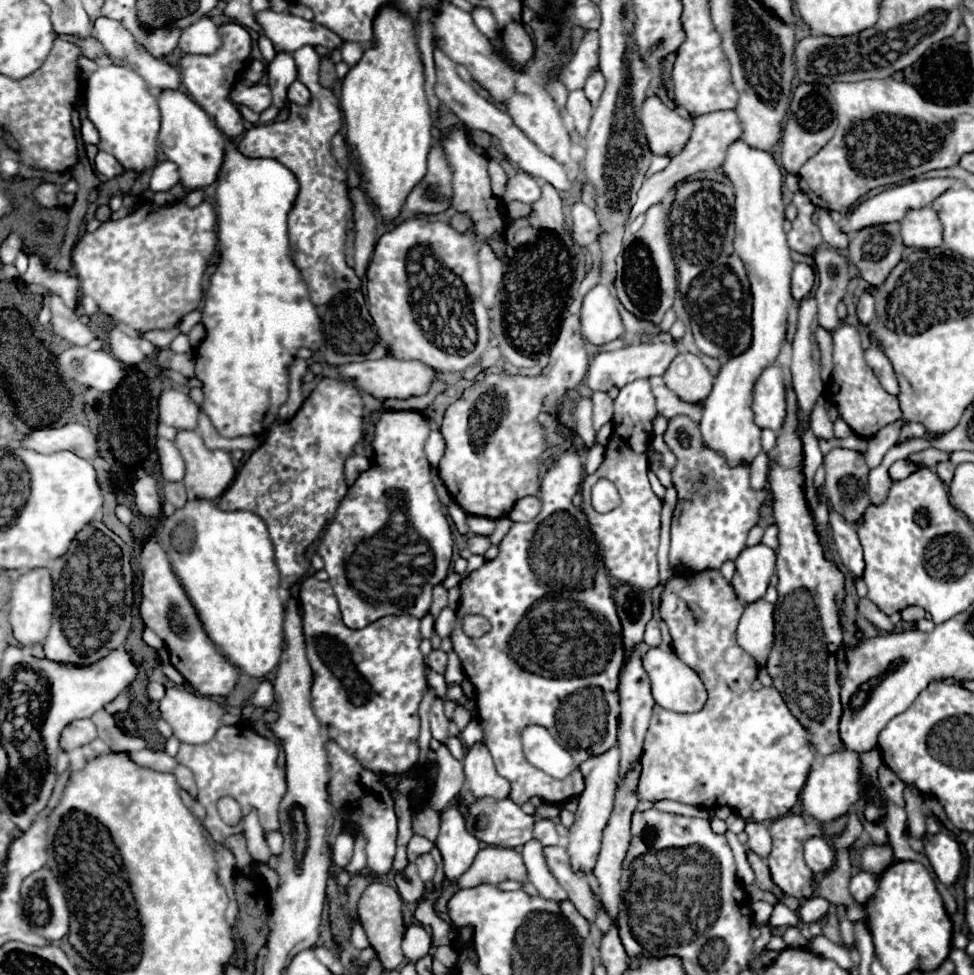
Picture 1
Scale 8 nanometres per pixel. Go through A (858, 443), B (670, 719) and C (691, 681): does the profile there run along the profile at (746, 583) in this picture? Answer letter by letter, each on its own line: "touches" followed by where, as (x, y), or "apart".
A: apart
B: touches (736, 594)
C: apart

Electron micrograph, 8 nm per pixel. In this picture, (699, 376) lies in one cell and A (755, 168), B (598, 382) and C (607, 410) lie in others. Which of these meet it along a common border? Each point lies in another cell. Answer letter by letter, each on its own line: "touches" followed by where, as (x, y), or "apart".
A: touches (711, 389)
B: touches (670, 363)
C: apart

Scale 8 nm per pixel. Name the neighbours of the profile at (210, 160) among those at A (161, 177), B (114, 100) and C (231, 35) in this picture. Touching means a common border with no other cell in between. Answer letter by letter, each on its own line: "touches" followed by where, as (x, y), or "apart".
A: touches (175, 165)
B: touches (160, 120)
C: touches (206, 113)

